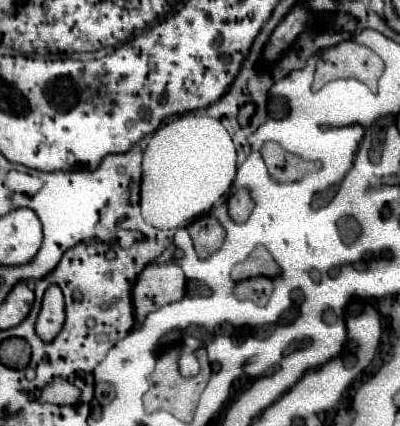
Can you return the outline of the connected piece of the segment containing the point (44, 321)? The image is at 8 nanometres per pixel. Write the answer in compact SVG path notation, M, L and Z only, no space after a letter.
M54 284L44 292L42 310L36 320L36 334L44 342L52 342L62 330L62 324L64 324L64 296L60 286Z

